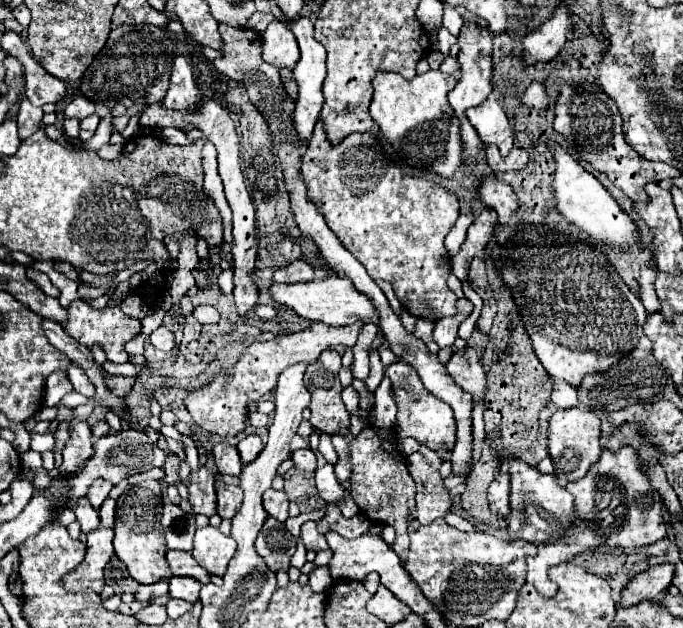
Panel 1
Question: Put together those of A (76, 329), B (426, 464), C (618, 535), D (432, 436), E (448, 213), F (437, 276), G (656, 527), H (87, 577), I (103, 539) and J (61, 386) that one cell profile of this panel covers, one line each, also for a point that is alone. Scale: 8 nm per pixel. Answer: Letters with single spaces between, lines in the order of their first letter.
A
B
C G
D
E F
H I
J

